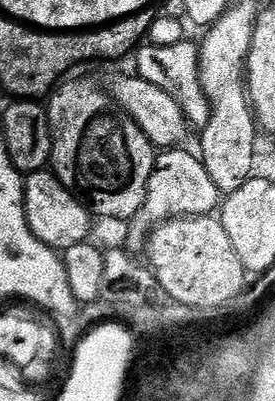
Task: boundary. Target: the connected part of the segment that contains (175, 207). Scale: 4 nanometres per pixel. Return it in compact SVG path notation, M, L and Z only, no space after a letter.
M179 146L157 153L154 172L146 187L144 206L128 224L130 233L127 234L124 244L131 253L141 253L150 233L164 221L181 216L208 216L219 207L220 194L209 177L208 170L195 153L193 156L184 149L185 147Z

